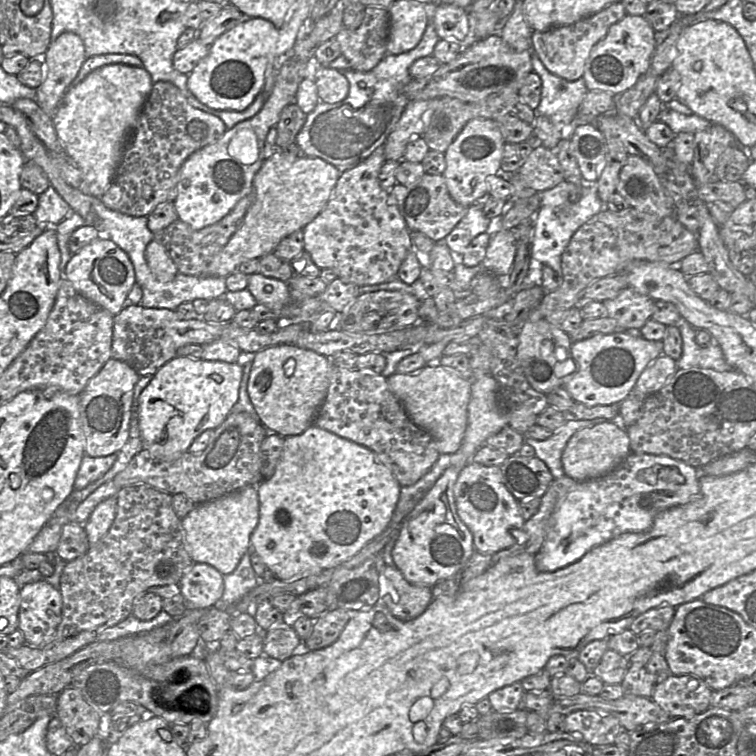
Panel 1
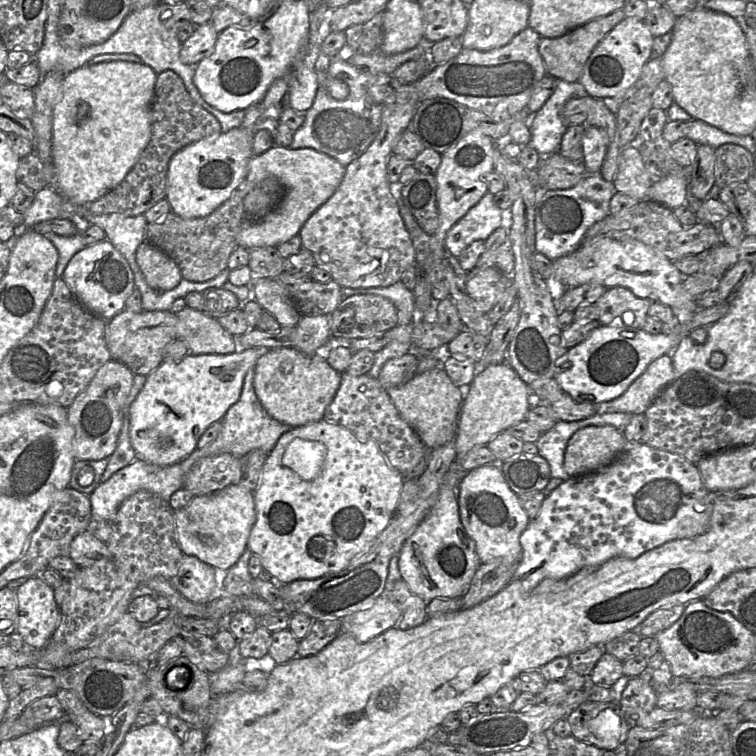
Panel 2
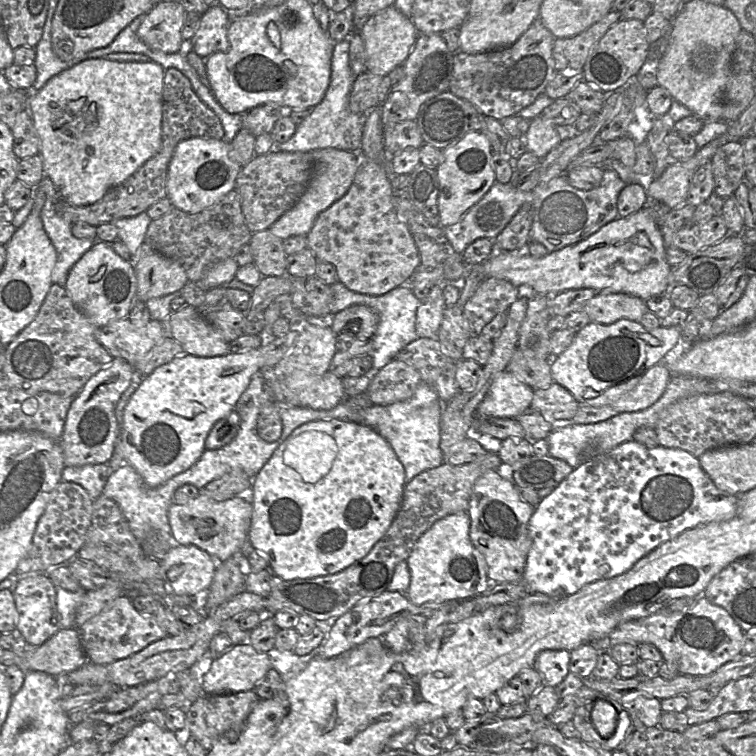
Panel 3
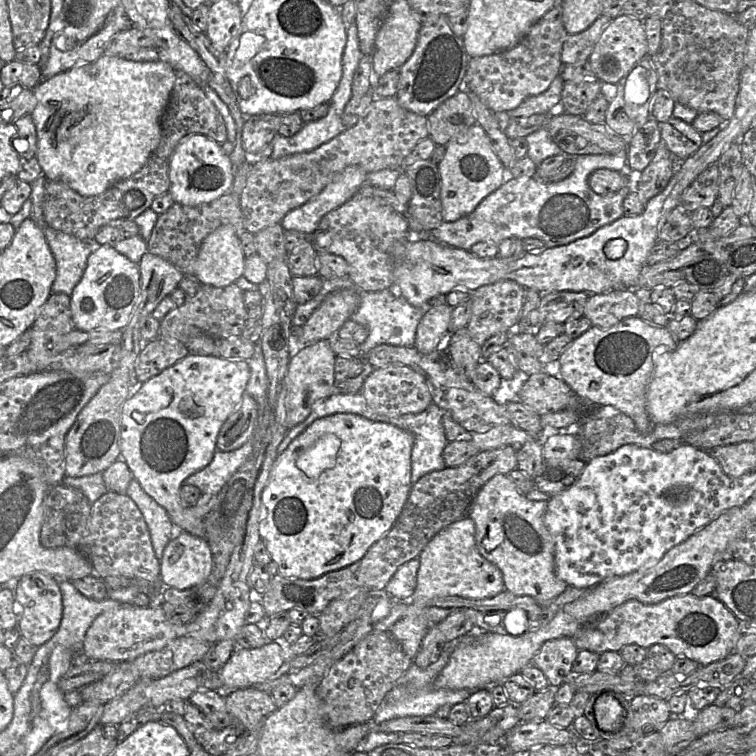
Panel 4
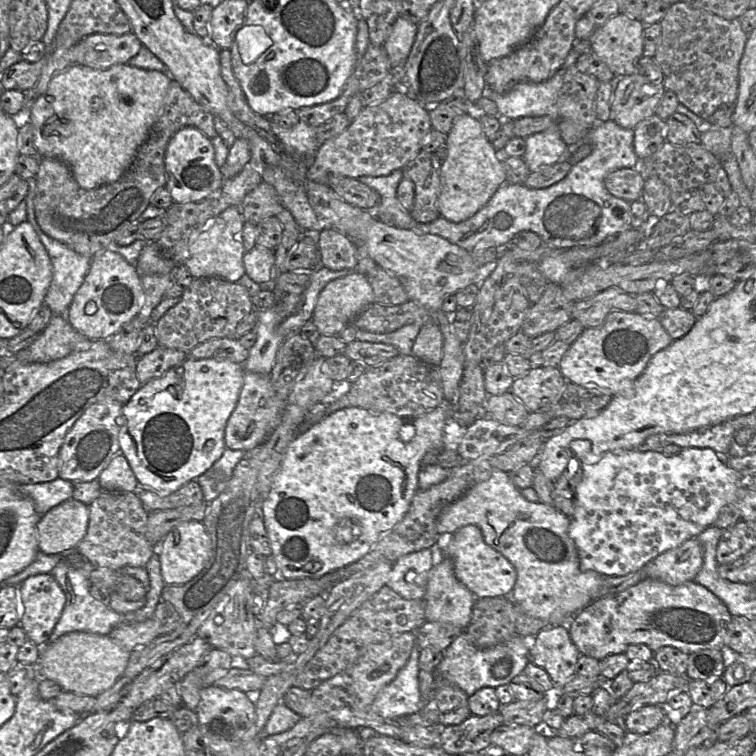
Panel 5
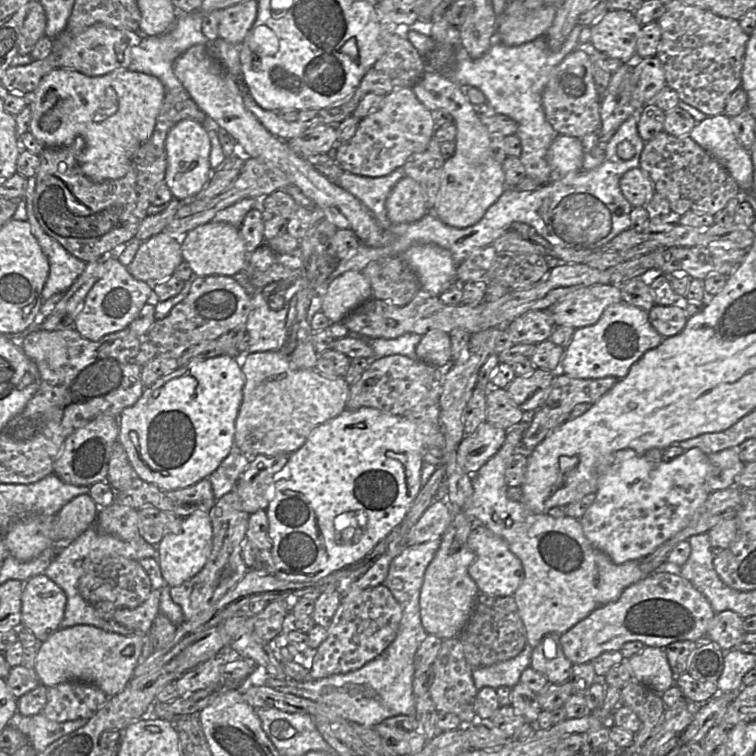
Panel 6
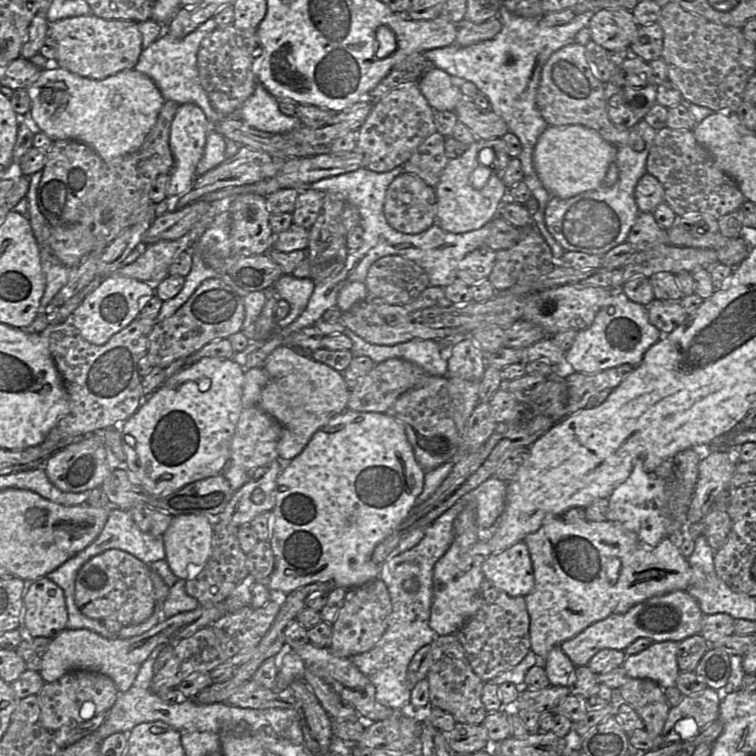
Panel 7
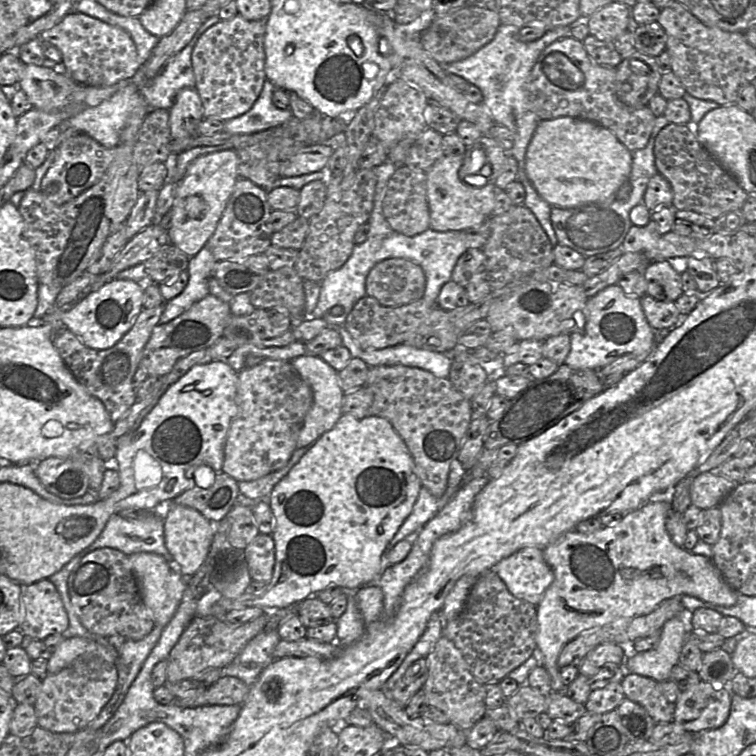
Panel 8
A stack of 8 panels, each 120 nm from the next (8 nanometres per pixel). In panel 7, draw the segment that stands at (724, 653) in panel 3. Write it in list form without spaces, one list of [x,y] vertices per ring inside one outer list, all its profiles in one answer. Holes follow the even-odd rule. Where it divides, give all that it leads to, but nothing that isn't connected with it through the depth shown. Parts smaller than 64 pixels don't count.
[[[677,590],[636,604],[625,614],[612,614],[595,622],[575,637],[564,641],[560,647],[575,667],[587,666],[590,659],[600,650],[625,651],[638,638],[648,638],[653,642],[670,640],[679,643],[700,633],[703,615],[695,598],[686,590]]]

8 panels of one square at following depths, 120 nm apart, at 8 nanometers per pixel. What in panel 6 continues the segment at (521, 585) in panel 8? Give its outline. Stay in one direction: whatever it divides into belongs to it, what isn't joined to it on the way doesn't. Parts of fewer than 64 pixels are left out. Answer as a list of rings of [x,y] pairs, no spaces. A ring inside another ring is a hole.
[[[478,526],[470,532],[468,545],[475,554],[468,573],[480,593],[498,597],[513,596],[524,579],[524,569],[522,562],[511,552],[507,543],[487,527]]]

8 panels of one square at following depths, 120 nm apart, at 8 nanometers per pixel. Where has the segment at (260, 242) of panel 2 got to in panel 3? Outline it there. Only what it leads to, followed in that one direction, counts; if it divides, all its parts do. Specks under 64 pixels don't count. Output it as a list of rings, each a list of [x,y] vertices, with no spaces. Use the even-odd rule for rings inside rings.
[[[324,148],[312,151],[312,154],[314,167],[307,189],[298,202],[269,228],[273,235],[282,240],[291,236],[306,236],[318,215],[347,193],[360,166],[360,152]]]

